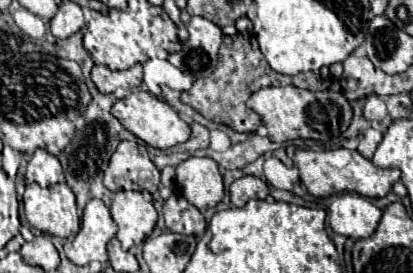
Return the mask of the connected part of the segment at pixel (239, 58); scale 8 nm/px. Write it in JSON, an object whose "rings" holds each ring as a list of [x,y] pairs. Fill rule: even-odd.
{"rings":[[[243,35],[243,43],[235,45],[231,43],[223,43],[219,49],[219,63],[217,69],[213,71],[211,77],[207,79],[195,79],[193,87],[189,91],[181,93],[181,101],[189,107],[193,107],[197,113],[201,113],[203,117],[227,125],[237,133],[253,133],[259,125],[261,125],[261,117],[257,113],[253,113],[251,109],[247,109],[247,99],[263,87],[271,87],[271,85],[281,85],[279,79],[283,79],[281,75],[273,73],[273,69],[269,69],[269,63],[265,61],[263,53],[259,51],[259,45],[255,45],[255,37],[253,35]]]}

